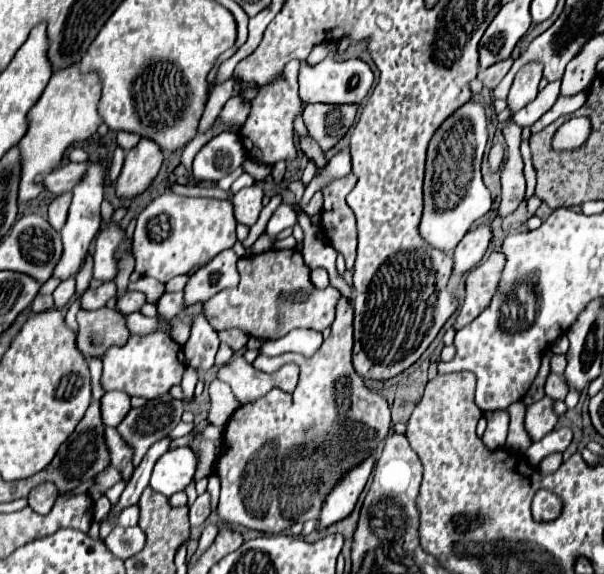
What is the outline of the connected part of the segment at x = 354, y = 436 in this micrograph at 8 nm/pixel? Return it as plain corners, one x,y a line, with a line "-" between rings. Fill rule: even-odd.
341,296
337,306
337,316
331,324
331,334
329,338
323,342
323,346
315,352
313,358
305,358
301,354
295,354
295,352
287,352
287,354
279,354
279,356
257,356
253,366
263,370
263,372
275,372
279,370
283,364
297,364
299,366
299,382
297,382
297,388
293,392
283,392
281,388
273,388
269,390
263,398
259,398
257,402
249,402
249,406
241,406
235,410
235,414
229,418
227,422
227,428
225,428
225,442
227,446
221,448
221,454
213,466
213,472
215,476
219,476
221,480
221,498
219,498
219,506
217,506
217,514
219,514
219,520
221,522
227,522
227,524
239,524
239,526
245,526
245,528
253,528
253,530
259,530
259,532
269,532
269,534
279,534
287,528
291,528
295,522
307,522
307,520
313,520
319,516
321,512
321,506
325,502
325,498
331,494
331,490
337,486
337,482
349,472
353,470
355,466
359,466
367,454
371,454
371,448
377,448
389,434
389,428
391,428
391,410
387,406
387,400
377,394
377,392
371,392
365,388
363,384
363,378
353,370
353,364
351,364
351,350
353,350
353,304
347,296

